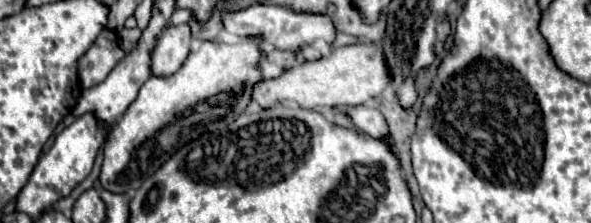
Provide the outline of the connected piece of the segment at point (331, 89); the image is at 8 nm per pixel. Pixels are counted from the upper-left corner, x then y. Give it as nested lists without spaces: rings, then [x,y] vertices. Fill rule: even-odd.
[[[359,43],[333,49],[327,57],[311,63],[295,65],[279,79],[267,79],[255,85],[253,103],[263,109],[277,105],[283,99],[299,103],[303,109],[327,109],[339,105],[359,105],[381,95],[393,81],[383,49],[375,43]]]

